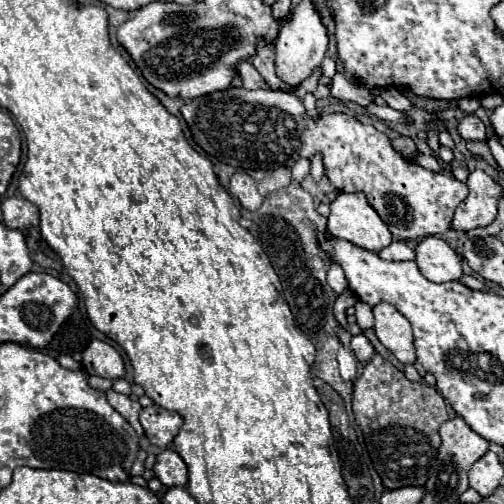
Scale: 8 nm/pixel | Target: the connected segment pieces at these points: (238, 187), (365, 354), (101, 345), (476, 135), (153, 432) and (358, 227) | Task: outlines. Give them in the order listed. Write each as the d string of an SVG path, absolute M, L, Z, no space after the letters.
M234 173L230 179L230 193L234 197L238 197L238 201L242 203L242 207L254 211L262 205L262 195L258 193L256 181L248 175L248 173Z
M362 333L356 335L356 337L352 337L352 351L354 351L354 355L356 355L356 359L358 359L360 363L370 361L372 355L374 355L372 343L370 343Z
M93 339L83 350L82 365L88 375L98 375L106 379L124 377L124 361L120 353L100 339Z
M466 115L462 119L462 123L458 125L458 131L460 131L460 135L464 139L486 141L486 127L484 127L484 123L476 115Z
M150 405L150 407L142 409L140 423L142 423L150 443L166 449L178 435L178 431L182 427L182 417L160 405Z
M340 193L330 203L328 233L374 253L392 241L392 233L368 205L364 193Z

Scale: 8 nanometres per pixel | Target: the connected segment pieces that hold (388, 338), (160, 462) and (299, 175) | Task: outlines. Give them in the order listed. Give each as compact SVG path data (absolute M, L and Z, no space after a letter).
M378 303L374 307L374 331L380 343L394 353L394 357L408 365L416 361L414 355L414 339L410 321L390 303Z
M166 449L162 451L158 457L156 457L156 463L154 463L154 473L156 477L160 479L162 485L166 487L184 487L188 483L188 469L186 469L186 463L182 461L182 457L172 451L172 449Z
M298 159L292 167L292 179L294 181L302 181L310 171L310 161L308 159Z

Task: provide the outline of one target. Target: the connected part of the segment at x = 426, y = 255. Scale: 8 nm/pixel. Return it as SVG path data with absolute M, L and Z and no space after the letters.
M424 237L416 247L416 263L428 281L444 283L462 277L462 259L438 237Z

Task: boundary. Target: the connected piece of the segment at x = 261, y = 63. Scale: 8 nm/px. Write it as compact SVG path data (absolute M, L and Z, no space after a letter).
M260 43L258 53L250 59L252 65L258 69L258 73L266 79L268 87L272 89L284 89L284 91L292 91L292 87L288 87L286 83L280 83L276 71L274 71L274 45L264 45Z

